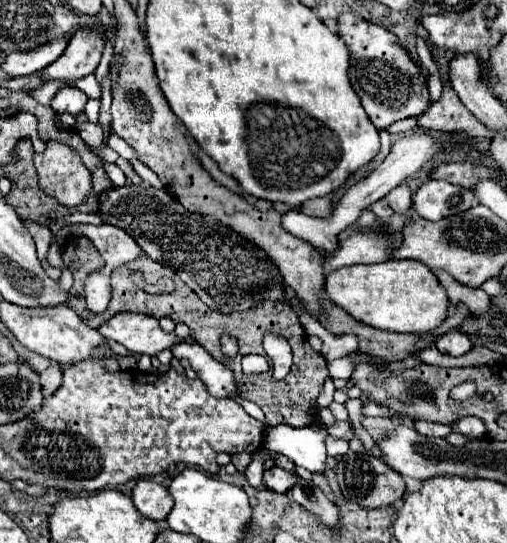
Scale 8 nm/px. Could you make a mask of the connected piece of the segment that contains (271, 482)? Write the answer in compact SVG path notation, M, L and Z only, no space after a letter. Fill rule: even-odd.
M274 466L272 470L264 472L264 484L266 484L268 490L274 490L274 492L282 494L282 492L288 492L296 484L296 478L294 478L294 474Z

